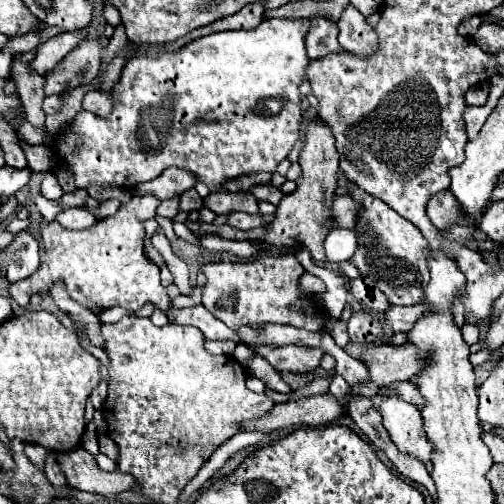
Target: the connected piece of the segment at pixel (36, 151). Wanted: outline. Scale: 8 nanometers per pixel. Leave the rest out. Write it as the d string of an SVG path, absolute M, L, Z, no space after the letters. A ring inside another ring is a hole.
M20 140L28 166L34 172L48 172L52 168L52 150L48 146L28 146L24 140Z

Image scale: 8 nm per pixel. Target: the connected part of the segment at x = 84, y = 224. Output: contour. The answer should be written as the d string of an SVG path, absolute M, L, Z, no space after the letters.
M74 208L74 210L66 210L62 214L56 216L56 220L60 224L64 224L66 228L72 228L72 230L80 230L80 228L90 228L96 218L92 216L92 212L88 210L82 210L82 208Z

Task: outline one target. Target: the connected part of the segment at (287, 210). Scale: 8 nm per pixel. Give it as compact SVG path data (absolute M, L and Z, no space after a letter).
M320 116L310 118L306 134L304 134L304 148L300 152L300 166L302 166L302 176L298 180L298 188L284 196L278 204L278 210L274 214L274 220L268 226L260 226L254 230L234 230L230 226L220 226L216 228L214 224L200 224L200 222L186 222L192 232L212 232L218 234L226 240L250 240L258 238L264 240L272 246L290 246L290 248L308 248L312 252L312 258L316 264L324 262L324 238L328 236L330 230L322 222L326 222L330 216L330 200L334 198L334 188L336 188L336 178L338 178L338 152L336 152L336 142L330 126L322 122Z

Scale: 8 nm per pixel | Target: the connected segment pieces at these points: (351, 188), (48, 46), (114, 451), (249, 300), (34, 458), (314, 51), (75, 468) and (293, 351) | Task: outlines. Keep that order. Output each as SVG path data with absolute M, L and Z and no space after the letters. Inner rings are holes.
M348 182L348 194L354 198L360 206L356 212L356 226L352 228L358 236L358 246L352 256L354 266L362 276L368 276L376 282L376 286L384 292L386 300L390 304L398 306L414 306L422 302L424 288L430 280L424 246L428 244L426 238L422 238L422 232L406 218L402 218L396 210L386 206L380 198L374 198L372 194L366 194L354 186L354 182Z
M80 30L80 32L66 32L66 34L58 34L54 38L50 38L48 42L40 44L36 48L36 58L32 60L32 68L38 74L46 74L48 70L52 70L56 66L56 62L60 62L76 44L80 44L84 38L88 36L88 30Z
M108 434L98 436L98 446L100 446L100 452L102 454L106 454L112 460L118 460L118 446L114 444L112 438L108 438Z
M292 254L238 262L210 262L200 266L200 274L206 278L202 286L202 304L232 330L244 324L260 328L264 322L278 322L316 332L326 324L326 310L322 308L322 316L318 316L320 308L316 302L298 292L298 278L304 274L304 268Z
M26 444L26 446L24 446L24 454L30 458L32 464L36 464L38 468L44 468L44 456L46 456L46 448L44 448L44 446Z
M322 16L308 18L310 30L306 34L306 52L312 60L322 58L330 52L340 52L338 44L338 26Z
M82 446L70 452L58 454L58 464L62 474L66 476L66 484L84 492L114 496L134 486L134 480L130 478L130 474L122 474L118 470L104 472L98 468L96 462L92 464L92 456Z
M254 346L254 350L266 358L278 372L310 372L320 366L322 348L300 348L300 346Z

